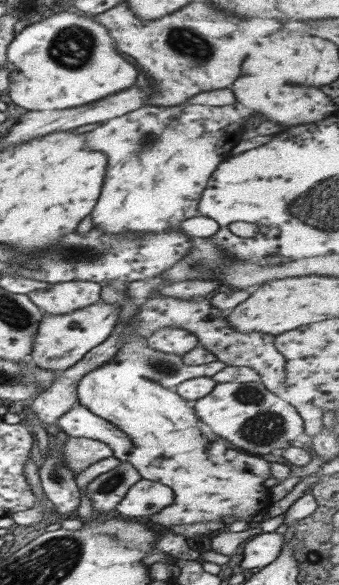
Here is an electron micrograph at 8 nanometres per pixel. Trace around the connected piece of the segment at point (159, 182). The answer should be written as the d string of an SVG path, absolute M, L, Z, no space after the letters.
M236 102L225 106L185 103L165 107L144 104L143 107L115 117L99 129L87 133L89 147L103 151L109 157L105 187L91 214L93 226L108 234L158 234L167 230L180 230L182 221L197 216L197 204L203 190L217 166L232 151L225 147L241 139L243 127L251 115L253 109Z

